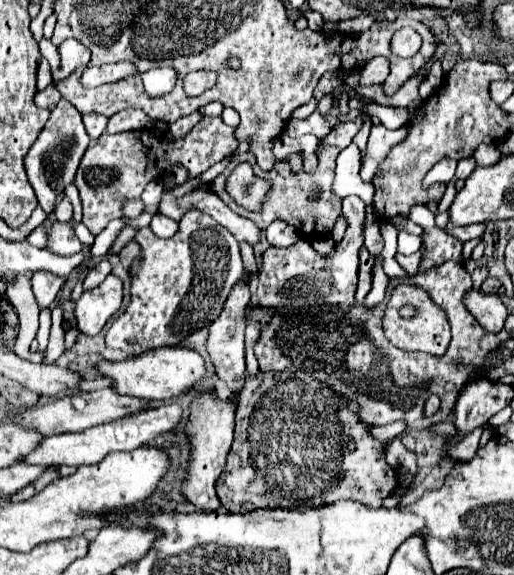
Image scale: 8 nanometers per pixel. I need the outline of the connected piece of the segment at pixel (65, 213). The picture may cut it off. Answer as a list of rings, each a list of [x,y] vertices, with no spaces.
[[[64,197],[54,213],[57,221],[66,222],[73,218],[73,207],[70,205],[69,200]]]

